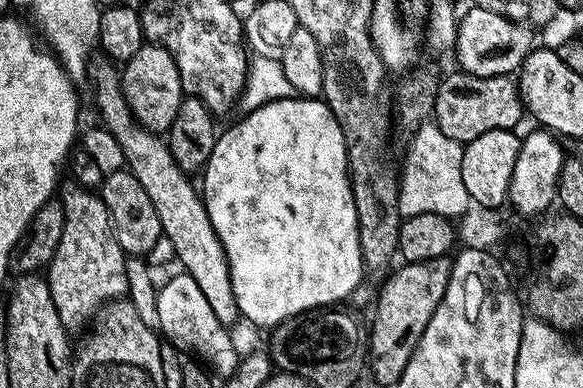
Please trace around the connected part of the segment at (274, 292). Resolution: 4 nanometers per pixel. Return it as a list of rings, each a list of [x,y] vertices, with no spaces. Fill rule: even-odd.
[[[301,95],[285,97],[279,101],[262,105],[259,109],[253,109],[251,113],[245,114],[241,119],[243,121],[236,122],[231,129],[221,130],[218,133],[218,142],[212,147],[212,155],[201,174],[203,177],[202,185],[200,181],[200,196],[206,202],[208,219],[226,252],[228,267],[232,275],[232,295],[236,295],[239,314],[245,320],[247,317],[254,325],[273,327],[301,313],[337,306],[342,303],[338,301],[344,300],[361,281],[364,281],[356,203],[354,202],[354,192],[350,190],[350,171],[346,164],[344,135],[325,101]]]

